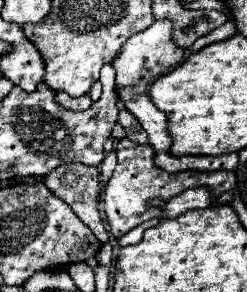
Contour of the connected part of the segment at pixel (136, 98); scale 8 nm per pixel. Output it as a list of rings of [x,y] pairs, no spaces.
[[[158,20],[154,26],[146,28],[144,32],[130,36],[130,40],[122,44],[118,56],[112,60],[112,66],[116,70],[118,98],[124,102],[126,110],[130,110],[136,116],[136,120],[142,124],[142,128],[148,132],[150,144],[156,150],[168,150],[172,140],[166,132],[166,114],[152,104],[148,96],[148,84],[184,60],[184,50],[172,42],[172,30],[174,24],[170,24],[170,20]]]

